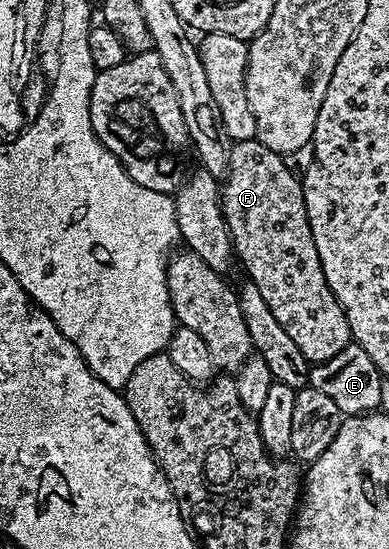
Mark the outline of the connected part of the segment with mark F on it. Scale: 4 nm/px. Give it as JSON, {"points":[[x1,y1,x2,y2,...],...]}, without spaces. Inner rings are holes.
{"points":[[255,137,233,143,230,168,220,189,222,211,237,261,246,269,245,277,260,288,260,296,264,296,268,308,272,308,272,316,280,320,280,328,292,336,296,348,304,352,311,364,332,360,336,352,344,352,344,348,352,342,348,316,344,316,342,305,336,300,332,288,328,288,328,280,324,280,324,268,320,264,320,252,316,252,316,240,312,240,299,175,292,173,283,155,272,152,272,148]]}

